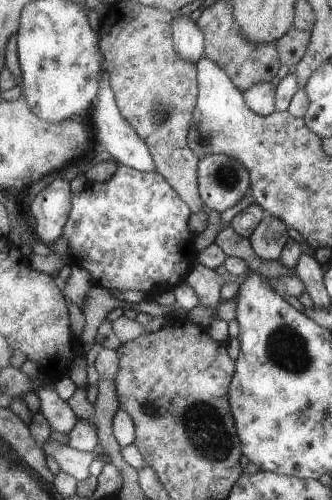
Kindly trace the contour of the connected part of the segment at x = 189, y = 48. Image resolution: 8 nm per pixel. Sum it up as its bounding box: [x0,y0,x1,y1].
[172,16,205,62]

